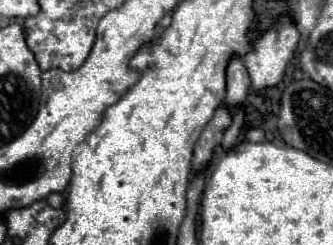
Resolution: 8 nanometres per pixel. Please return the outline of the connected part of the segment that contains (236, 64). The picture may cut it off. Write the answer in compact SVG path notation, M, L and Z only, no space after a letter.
M235 55L227 65L227 97L225 97L225 103L233 105L233 107L243 105L247 91L249 91L249 85L251 85L249 73L247 73L245 65L241 63L241 59Z

